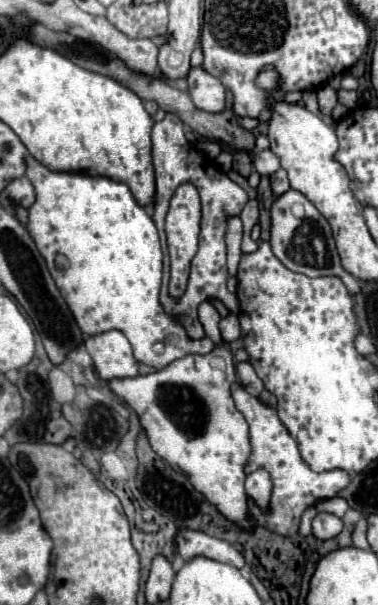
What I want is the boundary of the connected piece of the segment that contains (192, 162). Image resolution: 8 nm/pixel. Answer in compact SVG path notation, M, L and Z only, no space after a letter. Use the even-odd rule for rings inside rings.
M167 114L161 122L155 122L151 130L151 140L153 140L153 166L155 166L155 180L157 180L157 190L155 190L155 200L153 200L153 222L157 224L157 230L161 234L161 244L163 244L163 284L161 284L161 294L159 302L161 306L171 306L173 310L165 310L165 314L171 314L177 318L177 322L187 330L187 336L191 340L201 340L205 338L205 330L199 322L197 308L201 302L207 302L211 298L221 300L231 312L239 312L239 302L237 296L227 292L225 284L229 278L227 272L227 242L225 242L225 232L227 232L227 222L233 216L239 216L245 202L249 200L245 190L231 182L221 170L215 168L211 160L207 160L203 154L199 154L185 138L183 134L183 122L175 114ZM191 182L201 198L207 198L207 220L201 224L201 238L199 238L199 249L193 262L191 262L191 276L189 276L189 286L185 294L175 302L167 294L167 282L169 282L169 254L167 254L167 244L165 244L165 214L169 208L169 200L177 186Z

